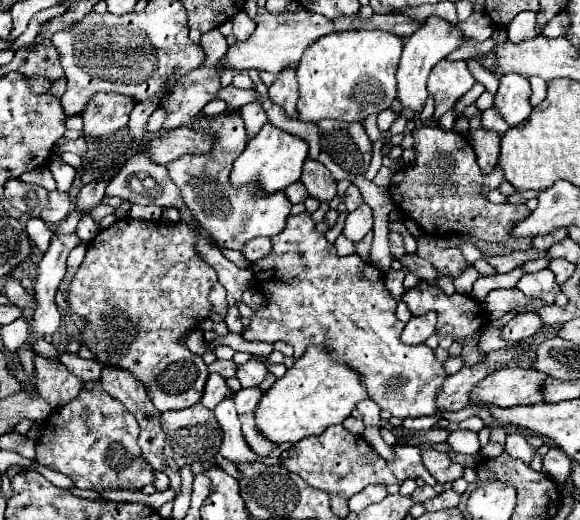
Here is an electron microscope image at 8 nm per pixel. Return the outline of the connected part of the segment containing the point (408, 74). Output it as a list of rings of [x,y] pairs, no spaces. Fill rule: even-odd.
[[[429,16],[423,22],[423,30],[417,30],[415,34],[411,34],[411,38],[407,38],[403,54],[401,54],[401,62],[399,62],[399,70],[397,70],[397,98],[401,100],[403,106],[419,112],[427,100],[427,76],[431,72],[431,68],[447,58],[453,50],[457,50],[461,46],[459,42],[459,34],[463,34],[457,26],[453,26],[451,22],[439,18],[439,16]]]

